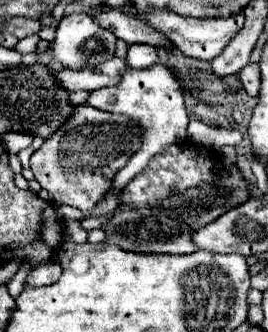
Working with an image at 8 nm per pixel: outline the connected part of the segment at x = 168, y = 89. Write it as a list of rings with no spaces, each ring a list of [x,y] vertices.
[[[161,63],[149,69],[129,69],[123,75],[123,81],[119,85],[93,91],[91,97],[87,99],[87,105],[101,109],[101,111],[109,111],[109,113],[129,115],[143,129],[139,151],[129,157],[127,165],[119,173],[115,173],[111,191],[123,191],[127,183],[147,167],[149,159],[155,153],[161,153],[167,145],[171,145],[171,141],[183,141],[183,137],[187,137],[189,115],[185,111],[181,79],[171,67],[161,65]]]

